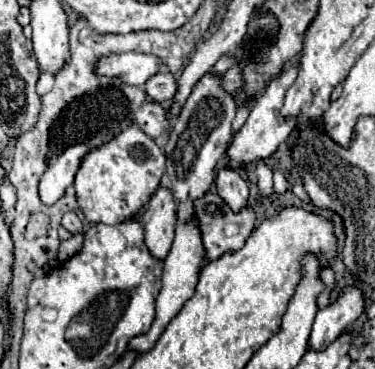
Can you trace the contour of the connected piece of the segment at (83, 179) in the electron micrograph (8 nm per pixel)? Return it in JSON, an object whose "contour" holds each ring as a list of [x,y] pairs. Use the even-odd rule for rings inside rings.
{"contour":[[[128,125],[108,143],[88,151],[74,179],[76,201],[92,223],[114,225],[134,217],[160,187],[164,175],[164,153],[140,127]]]}

